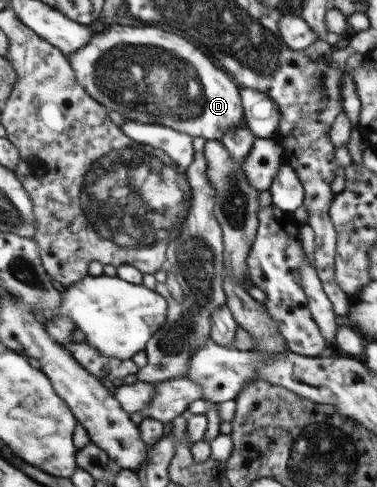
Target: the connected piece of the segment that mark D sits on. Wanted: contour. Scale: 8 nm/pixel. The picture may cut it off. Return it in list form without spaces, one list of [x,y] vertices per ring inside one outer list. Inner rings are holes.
[[[115,23],[103,26],[103,32],[97,33],[91,42],[72,53],[70,58],[75,78],[87,93],[111,112],[123,114],[127,120],[143,118],[143,122],[155,122],[155,118],[159,118],[160,125],[187,133],[193,138],[203,137],[205,140],[221,140],[223,133],[227,133],[229,128],[239,125],[245,127],[245,112],[241,108],[239,88],[229,78],[229,72],[219,70],[207,56],[203,56],[203,52],[193,41],[189,42],[177,34],[152,26],[135,28]]]

